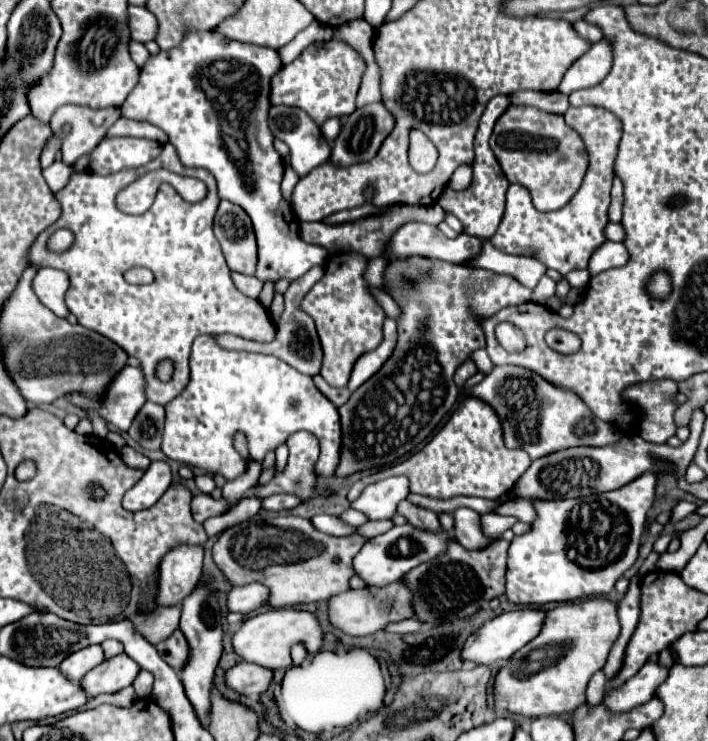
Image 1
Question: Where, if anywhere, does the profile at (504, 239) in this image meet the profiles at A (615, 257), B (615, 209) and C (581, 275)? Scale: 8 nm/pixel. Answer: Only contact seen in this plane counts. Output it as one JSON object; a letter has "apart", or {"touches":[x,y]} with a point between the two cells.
{"A":{"touches":[592,252]},"B":{"touches":[610,198]},"C":{"touches":[575,268]}}

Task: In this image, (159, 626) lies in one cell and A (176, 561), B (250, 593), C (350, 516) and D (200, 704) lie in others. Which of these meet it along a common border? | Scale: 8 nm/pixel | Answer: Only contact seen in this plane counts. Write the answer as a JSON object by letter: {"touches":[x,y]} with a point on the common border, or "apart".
{"A":{"touches":[168,606]},"B":"apart","C":"apart","D":{"touches":[179,617]}}

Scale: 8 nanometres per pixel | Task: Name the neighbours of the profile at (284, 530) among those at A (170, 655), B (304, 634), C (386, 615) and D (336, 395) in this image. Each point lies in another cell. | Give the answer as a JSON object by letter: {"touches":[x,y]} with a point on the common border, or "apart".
{"A":"apart","B":{"touches":[280,607]},"C":{"touches":[336,594]},"D":"apart"}

